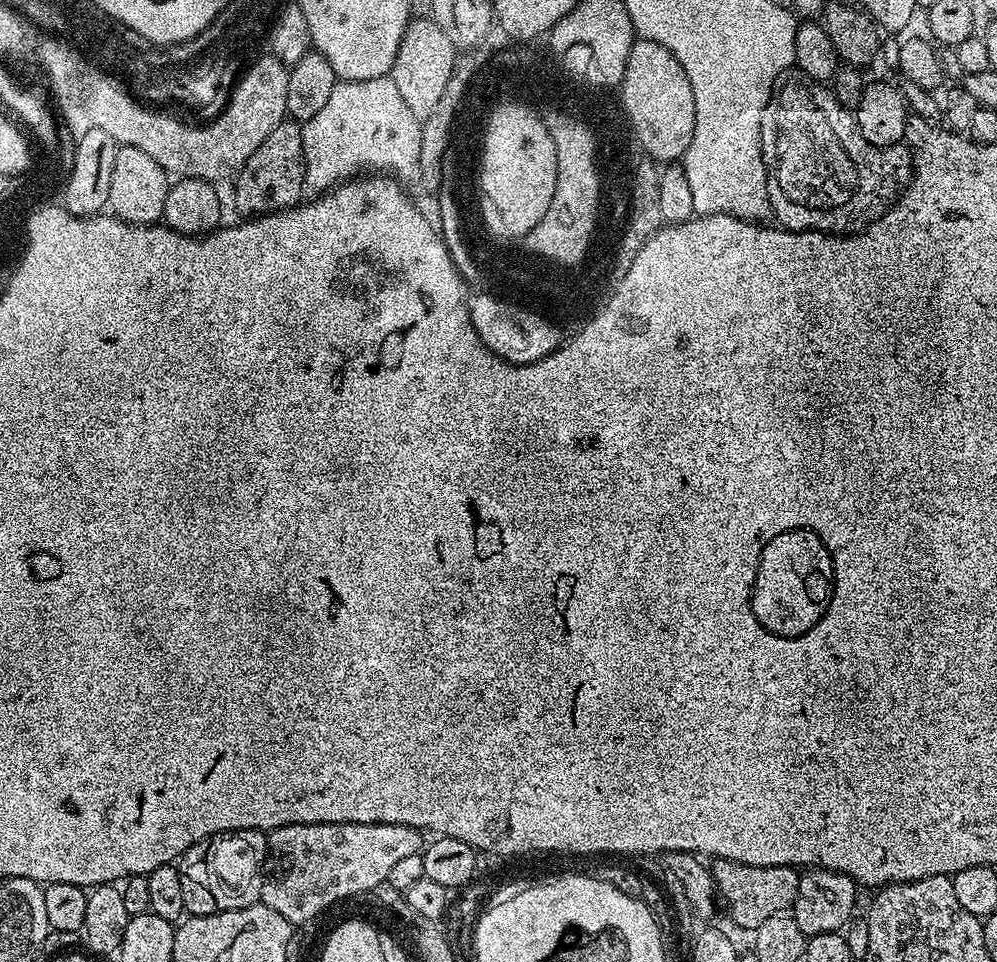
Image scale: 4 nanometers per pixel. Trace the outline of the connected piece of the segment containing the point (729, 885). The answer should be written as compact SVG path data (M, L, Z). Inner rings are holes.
M716 860L710 868L712 880L716 883L719 899L728 907L728 916L740 928L754 930L766 922L766 918L774 918L774 914L788 912L794 898L798 898L798 882L800 872L793 866L746 866L733 860Z

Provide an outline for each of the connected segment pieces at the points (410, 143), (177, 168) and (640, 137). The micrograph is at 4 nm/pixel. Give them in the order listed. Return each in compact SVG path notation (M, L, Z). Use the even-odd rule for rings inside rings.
M389 75L365 80L338 82L330 99L314 118L303 121L304 187L309 193L323 194L344 181L361 174L387 174L401 182L415 181L420 171L418 154L422 151L422 122L406 106L405 99Z
M265 54L261 60L254 61L245 70L244 77L240 76L235 81L228 105L209 124L196 124L193 128L188 128L186 121L179 120L176 116L167 116L164 112L155 112L152 109L155 107L137 99L134 106L140 105L140 130L124 130L124 134L122 134L122 130L120 132L112 130L111 134L118 134L118 142L121 145L130 140L130 146L150 154L150 158L154 158L154 162L158 162L158 166L162 166L162 170L166 170L169 177L202 178L213 182L228 179L231 181L239 173L246 158L250 158L250 154L254 154L254 150L258 150L258 146L265 140L266 134L270 134L270 130L274 130L274 126L281 124L288 116L288 107L286 106L288 69L289 65L283 64L277 56L271 54Z
M637 39L630 50L618 92L619 103L628 117L643 155L657 162L683 161L694 138L696 111L690 78L686 78L686 70L682 70L678 58L674 58L666 46L658 46L658 42Z

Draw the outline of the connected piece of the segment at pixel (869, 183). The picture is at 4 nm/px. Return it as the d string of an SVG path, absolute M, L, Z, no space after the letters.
M799 70L783 72L774 82L772 93L766 102L766 110L762 110L760 149L762 150L762 158L768 175L771 215L776 216L775 223L779 227L786 228L790 232L831 232L833 234L862 232L895 204L897 196L904 191L908 181L912 179L912 149L908 147L907 143L893 144L891 148L879 148L870 142L866 142L866 138L862 138L862 130L858 130L855 115L837 102L831 87L825 86L821 81L811 80L808 75Z

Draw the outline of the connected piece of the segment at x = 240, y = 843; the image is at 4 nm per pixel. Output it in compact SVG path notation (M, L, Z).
M257 828L219 832L190 846L178 861L185 913L189 917L209 916L260 903L260 891L266 882L264 860L266 864L269 856L267 835Z

